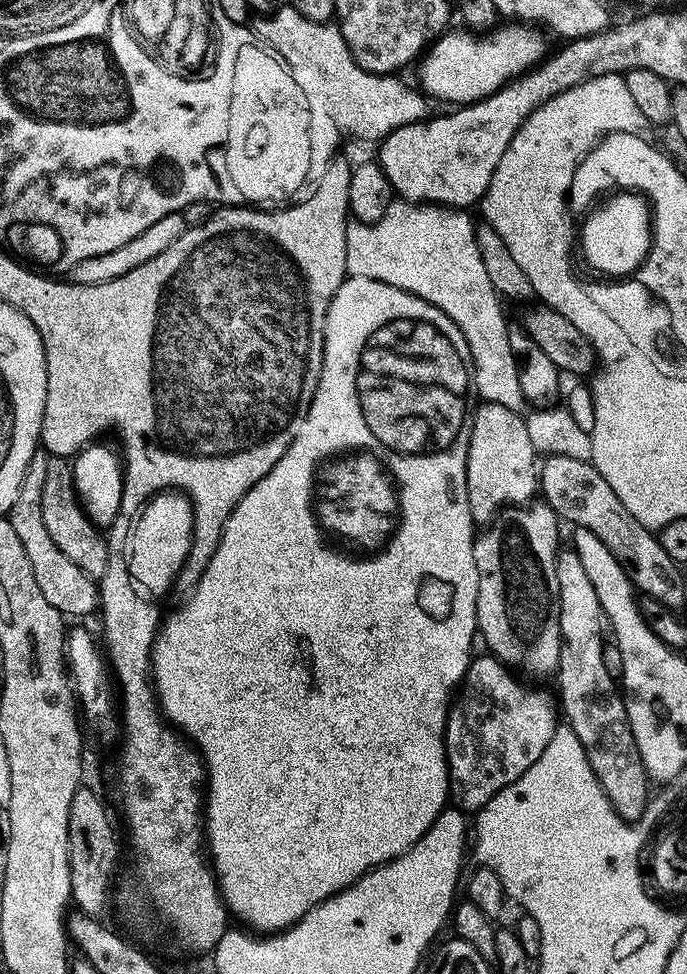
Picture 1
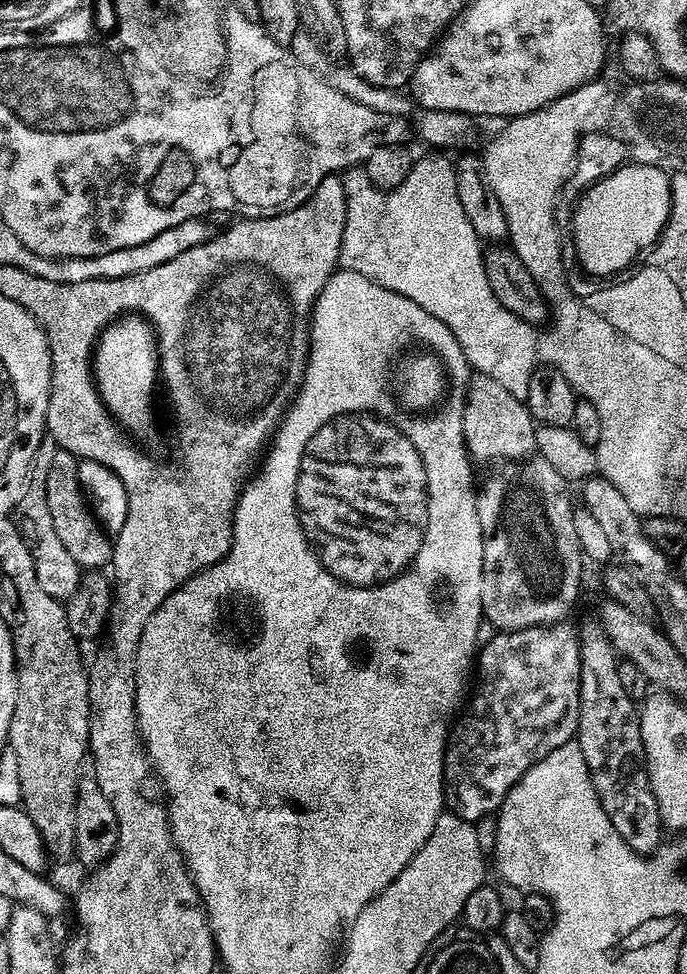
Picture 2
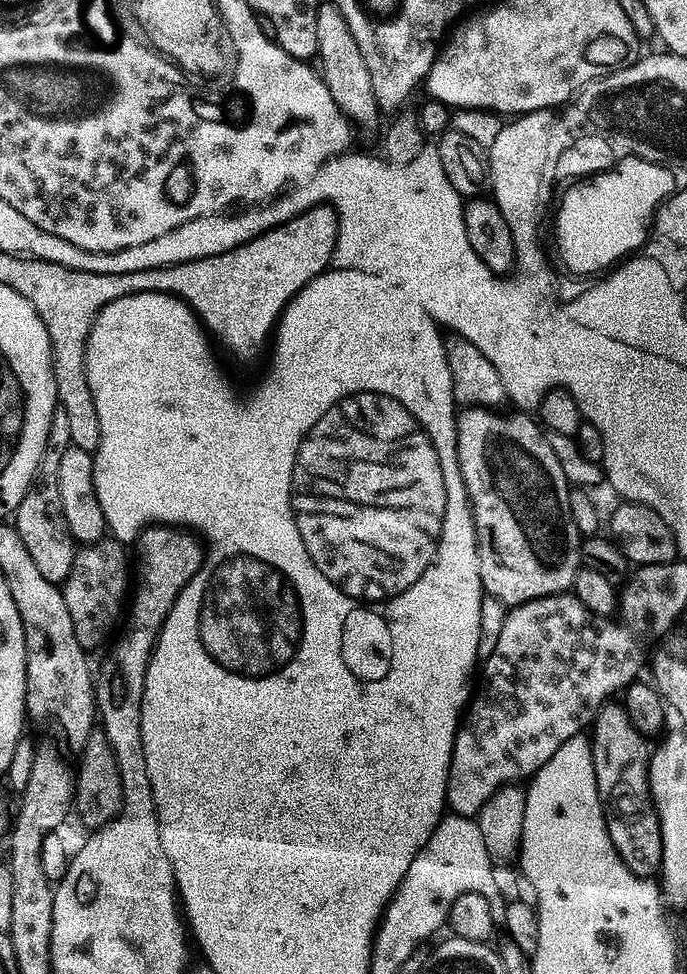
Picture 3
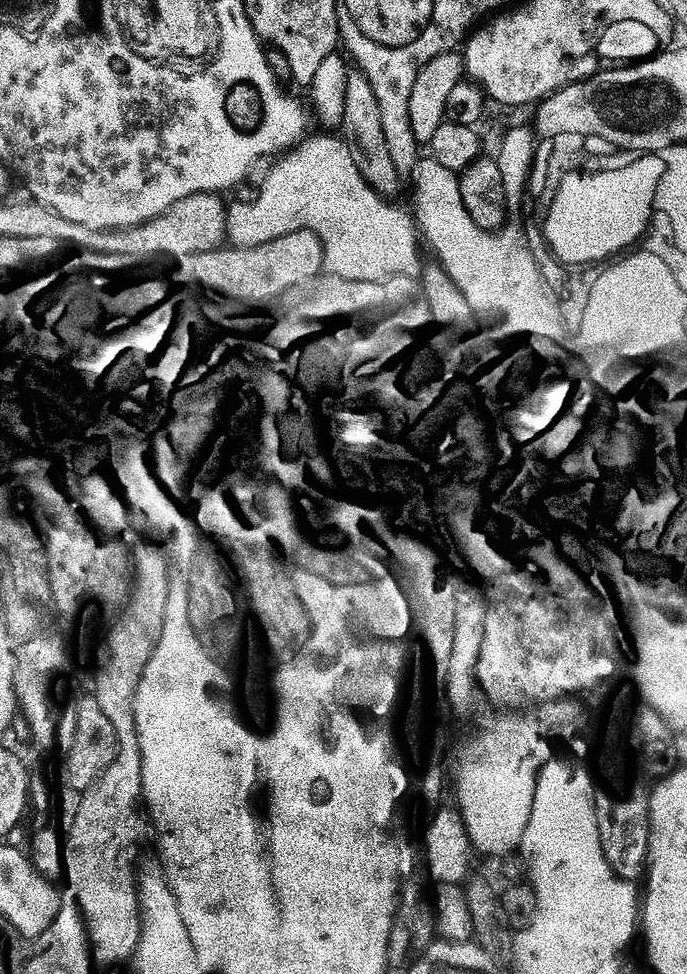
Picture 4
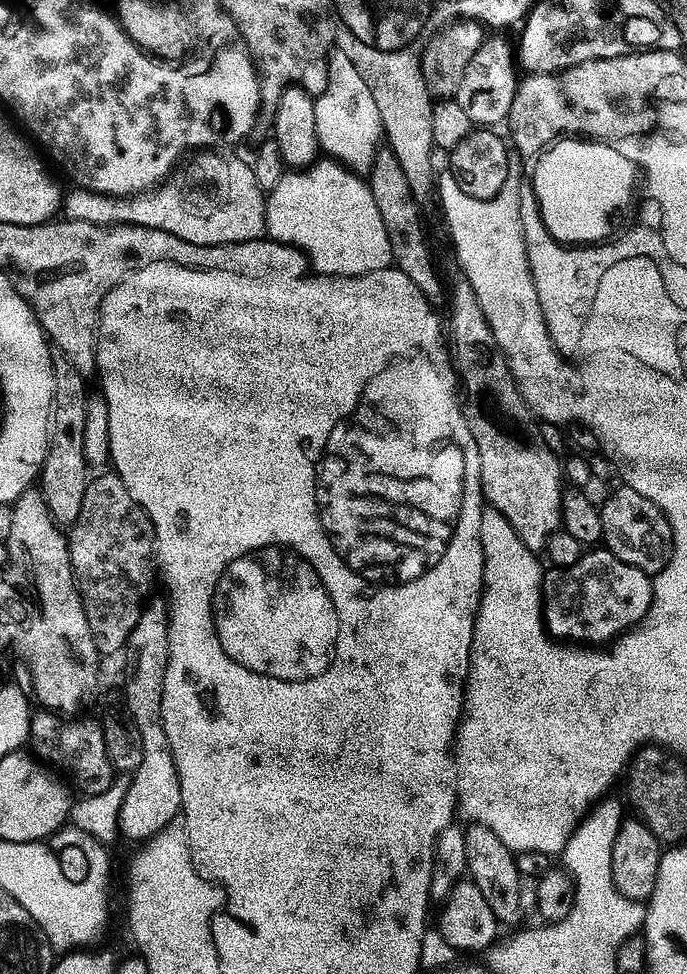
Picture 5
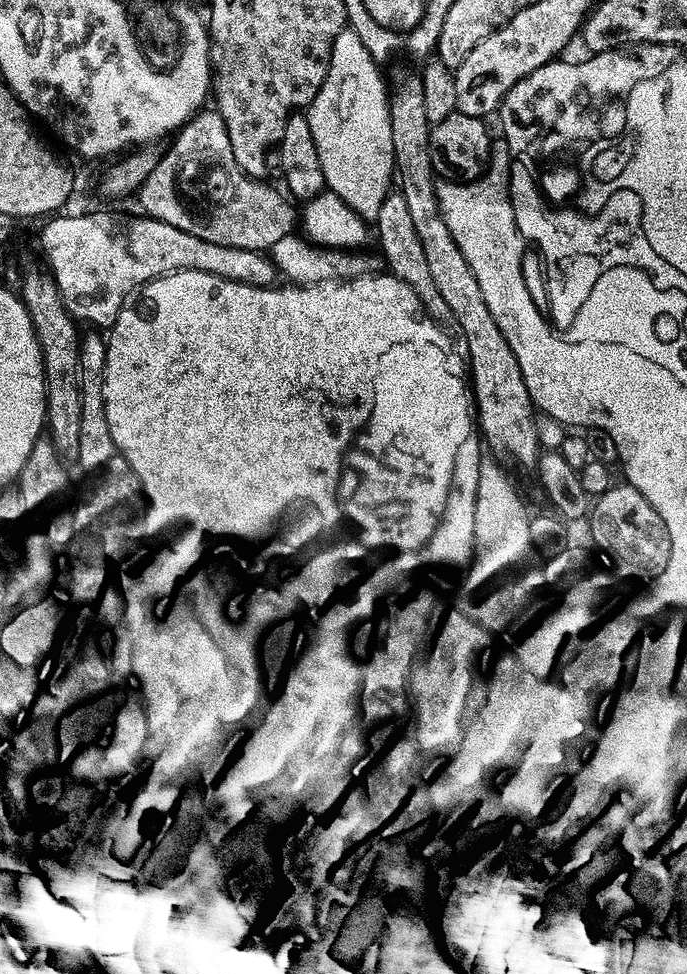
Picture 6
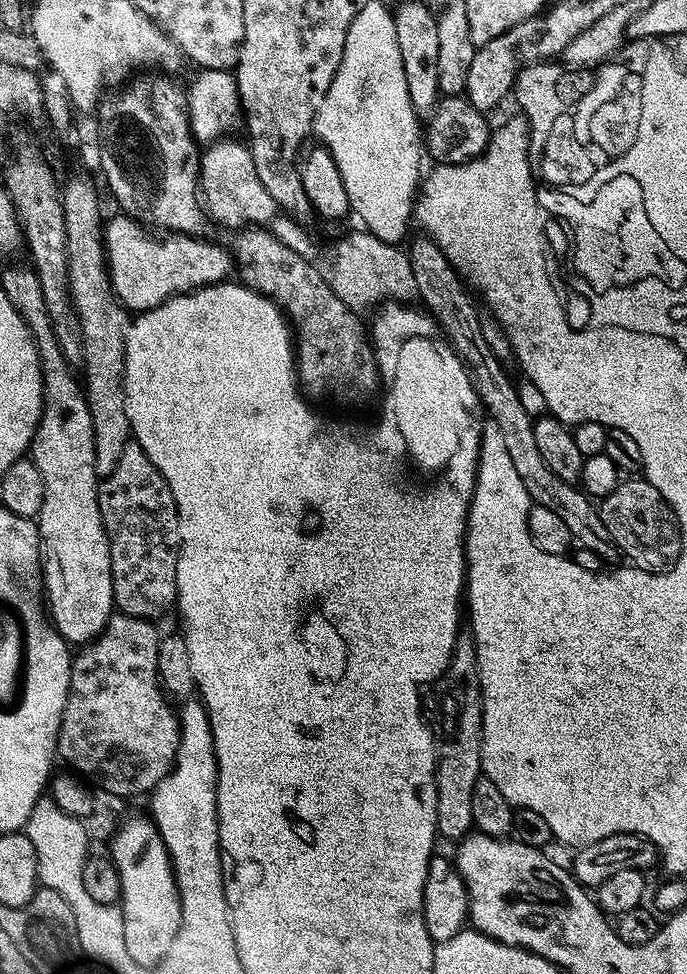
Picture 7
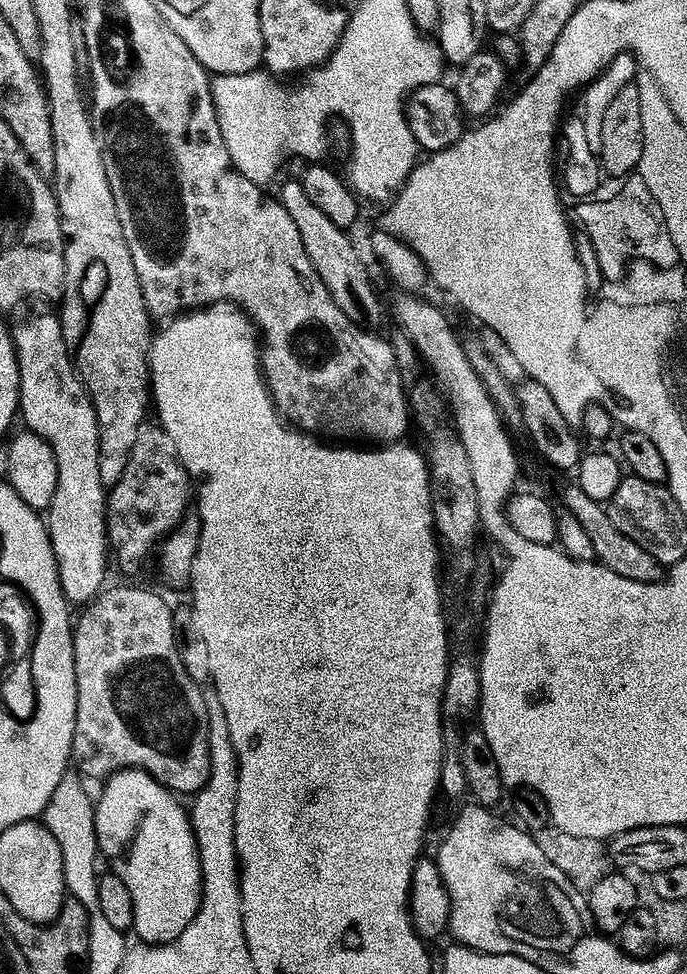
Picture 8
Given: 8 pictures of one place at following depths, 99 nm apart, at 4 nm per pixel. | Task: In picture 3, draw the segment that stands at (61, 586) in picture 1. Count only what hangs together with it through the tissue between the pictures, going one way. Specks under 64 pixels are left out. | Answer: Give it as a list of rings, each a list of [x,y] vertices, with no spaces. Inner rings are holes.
[[[57,410],[52,419],[52,429],[48,439],[48,449],[40,464],[38,479],[26,494],[22,506],[16,511],[14,527],[16,533],[26,542],[26,550],[30,550],[30,558],[34,558],[34,566],[42,573],[46,582],[63,586],[70,578],[78,553],[76,540],[66,526],[66,518],[62,514],[62,500],[58,494],[58,466],[62,466],[62,454],[72,447],[70,438],[70,418],[66,418],[63,410]]]

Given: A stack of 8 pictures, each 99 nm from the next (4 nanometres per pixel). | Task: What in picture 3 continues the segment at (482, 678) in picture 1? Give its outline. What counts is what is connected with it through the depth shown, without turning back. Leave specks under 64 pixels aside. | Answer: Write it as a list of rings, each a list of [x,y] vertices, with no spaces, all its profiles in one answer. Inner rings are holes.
[[[571,593],[552,596],[549,600],[535,600],[529,604],[523,604],[520,608],[513,608],[507,613],[506,622],[501,626],[500,644],[495,647],[492,656],[483,661],[484,681],[481,684],[479,681],[478,691],[463,717],[460,731],[456,733],[456,745],[448,779],[448,808],[455,815],[479,817],[482,809],[495,798],[497,792],[503,792],[509,786],[519,785],[521,783],[519,780],[527,781],[535,776],[542,770],[542,766],[546,766],[546,762],[550,762],[550,758],[554,758],[554,754],[558,754],[562,746],[566,746],[566,742],[570,742],[570,738],[591,729],[596,722],[596,716],[605,704],[619,697],[631,684],[641,679],[640,667],[643,664],[645,667],[646,658],[644,662],[643,654],[636,650],[636,640],[631,630],[623,628],[620,624],[611,623],[614,623],[611,619],[595,616],[588,611],[580,599]]]

